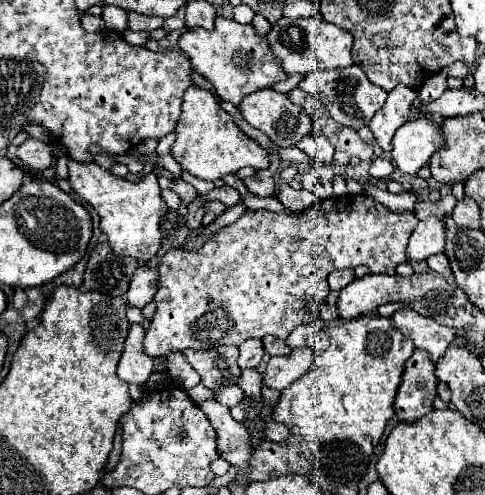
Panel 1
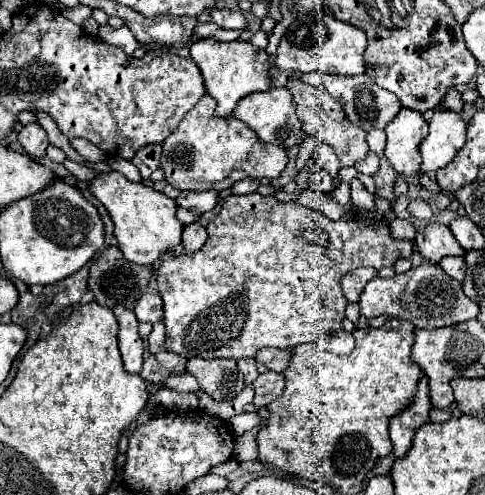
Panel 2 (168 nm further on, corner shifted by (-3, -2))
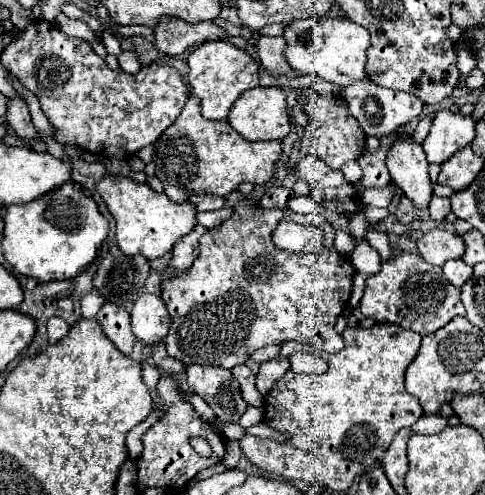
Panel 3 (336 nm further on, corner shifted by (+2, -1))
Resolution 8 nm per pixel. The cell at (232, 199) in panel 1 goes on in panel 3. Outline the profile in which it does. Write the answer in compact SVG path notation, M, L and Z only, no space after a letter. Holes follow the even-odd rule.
M242 199L234 205L230 219L202 235L200 255L194 259L192 267L172 279L162 281L162 301L172 319L166 335L166 349L184 365L198 363L224 369L246 363L256 349L270 343L280 345L284 341L300 341L318 351L336 353L344 347L344 343L342 335L334 331L334 323L348 305L354 273L356 269L350 259L340 255L334 247L334 227L326 221L320 223L320 215L300 215L290 209L264 209L252 199ZM284 219L320 227L326 237L324 251L318 255L296 255L276 247L272 241L272 231Z

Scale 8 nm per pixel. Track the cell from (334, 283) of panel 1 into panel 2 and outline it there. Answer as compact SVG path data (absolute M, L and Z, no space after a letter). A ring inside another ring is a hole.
M357 268L353 272L349 272L343 280L341 280L341 286L343 286L343 292L345 292L345 298L349 302L359 302L359 296L365 288L365 284L373 278L377 278L377 270L375 268Z

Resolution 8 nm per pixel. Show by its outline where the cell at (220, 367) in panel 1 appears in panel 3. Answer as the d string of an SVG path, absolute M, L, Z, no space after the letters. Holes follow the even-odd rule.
M188 365L186 379L190 389L200 395L222 421L238 421L246 411L240 387L232 371L210 365Z

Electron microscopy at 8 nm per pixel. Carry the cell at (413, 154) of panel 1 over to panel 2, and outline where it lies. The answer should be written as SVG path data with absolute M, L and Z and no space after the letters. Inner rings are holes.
M437 112L421 144L421 174L447 166L467 142L467 122L457 112Z

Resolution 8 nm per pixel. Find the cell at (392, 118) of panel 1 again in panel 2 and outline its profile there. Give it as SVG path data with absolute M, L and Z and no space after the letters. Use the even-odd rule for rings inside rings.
M403 108L385 128L387 134L387 148L385 158L389 160L391 168L401 176L417 176L421 166L421 152L419 146L427 136L429 128L421 112L411 108Z

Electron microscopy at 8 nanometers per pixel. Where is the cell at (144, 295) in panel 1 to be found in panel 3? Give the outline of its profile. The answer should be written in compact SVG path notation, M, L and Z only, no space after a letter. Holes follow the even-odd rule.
M144 293L136 299L132 311L132 333L142 343L158 343L166 337L170 327L170 315L164 307L164 301L158 295Z

